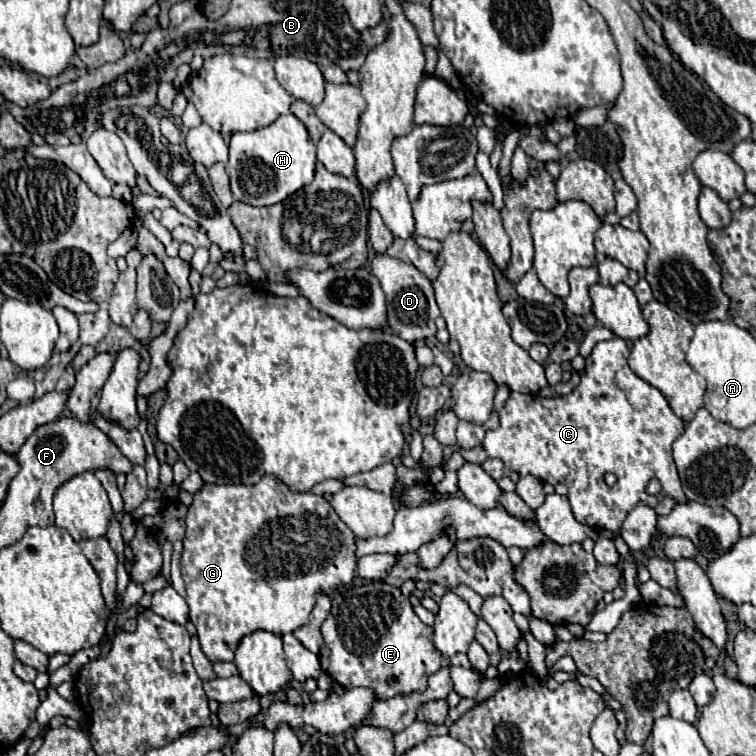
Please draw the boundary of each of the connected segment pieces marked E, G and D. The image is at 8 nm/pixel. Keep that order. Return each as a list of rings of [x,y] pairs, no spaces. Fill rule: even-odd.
[[[373,581],[333,597],[331,615],[321,625],[325,645],[319,653],[319,661],[323,671],[343,689],[369,687],[377,693],[377,699],[389,699],[401,693],[421,693],[429,675],[437,673],[443,665],[443,655],[437,653],[429,639],[431,633],[433,629],[421,623],[413,613],[411,603],[397,587]]]
[[[265,475],[255,485],[203,485],[203,489],[193,497],[193,503],[187,511],[187,533],[183,539],[183,553],[181,553],[181,575],[187,587],[187,605],[189,605],[189,619],[197,627],[197,635],[201,641],[201,649],[207,655],[211,663],[215,661],[233,661],[233,653],[239,645],[239,641],[253,633],[253,631],[269,631],[275,635],[293,633],[301,625],[309,623],[309,613],[315,605],[315,599],[319,593],[331,595],[337,587],[352,583],[355,577],[355,535],[351,529],[337,517],[333,507],[313,493],[293,493],[283,483],[279,483],[275,477]]]
[[[385,253],[375,255],[375,259],[371,261],[371,273],[373,273],[373,277],[379,279],[385,299],[387,299],[389,329],[409,343],[417,343],[427,337],[433,337],[437,331],[435,319],[439,317],[439,307],[433,297],[431,281],[417,267],[413,267],[401,259],[389,257]]]

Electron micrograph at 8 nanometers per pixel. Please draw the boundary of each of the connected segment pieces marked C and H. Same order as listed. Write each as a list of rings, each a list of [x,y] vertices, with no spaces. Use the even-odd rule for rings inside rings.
[[[615,337],[613,341],[597,343],[593,353],[585,361],[585,375],[581,383],[571,391],[571,395],[563,397],[539,397],[527,393],[511,393],[505,401],[505,407],[499,411],[501,423],[497,429],[487,431],[485,439],[479,447],[461,449],[457,451],[469,463],[483,463],[489,457],[497,457],[505,463],[509,471],[517,471],[521,477],[533,475],[547,483],[563,483],[569,489],[571,509],[579,523],[593,527],[593,529],[609,529],[619,531],[627,513],[639,503],[645,501],[647,505],[657,505],[659,499],[665,495],[673,497],[677,503],[687,501],[681,489],[681,481],[677,475],[677,467],[673,461],[671,445],[683,433],[683,419],[679,419],[671,407],[667,405],[661,391],[639,379],[627,365],[627,357],[631,351],[631,341]],[[611,471],[617,475],[617,483],[607,487],[603,475]],[[651,479],[659,479],[661,493],[647,495],[645,487]]]
[[[293,113],[281,115],[269,127],[251,133],[233,133],[227,165],[231,191],[247,205],[275,205],[313,181],[315,161],[315,145],[305,125]]]

